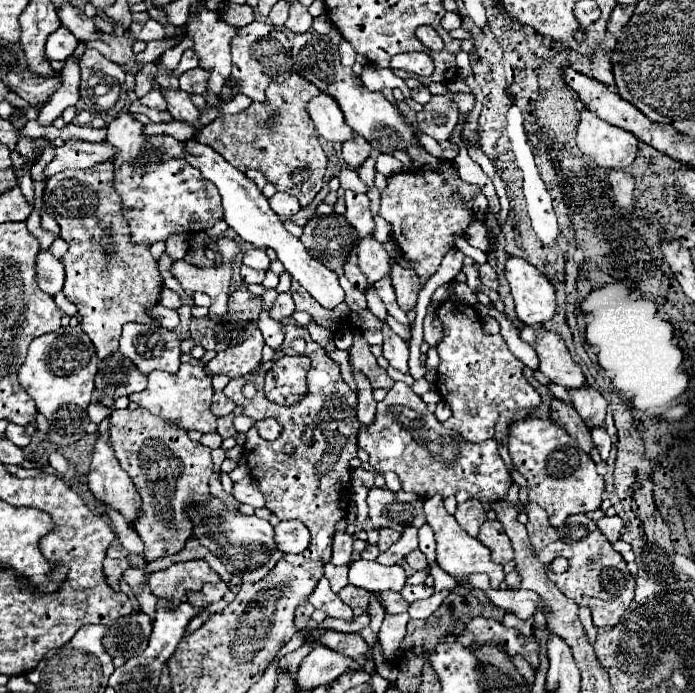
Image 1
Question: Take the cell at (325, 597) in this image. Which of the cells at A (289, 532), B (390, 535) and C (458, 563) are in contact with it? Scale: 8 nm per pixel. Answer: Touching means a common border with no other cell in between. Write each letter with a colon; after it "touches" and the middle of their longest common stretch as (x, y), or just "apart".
A: apart
B: apart
C: apart

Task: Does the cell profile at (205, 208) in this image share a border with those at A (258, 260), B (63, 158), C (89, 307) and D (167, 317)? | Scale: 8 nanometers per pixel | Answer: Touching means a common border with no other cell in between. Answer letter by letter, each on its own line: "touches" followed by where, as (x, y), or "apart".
A: apart
B: touches (111, 148)
C: touches (120, 208)
D: apart

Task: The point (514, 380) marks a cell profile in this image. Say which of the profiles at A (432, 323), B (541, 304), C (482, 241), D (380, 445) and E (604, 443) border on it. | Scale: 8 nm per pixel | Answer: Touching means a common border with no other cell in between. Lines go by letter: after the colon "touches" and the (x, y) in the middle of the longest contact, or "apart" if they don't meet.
A: touches (440, 323)
B: apart
C: apart
D: touches (464, 437)
E: apart

